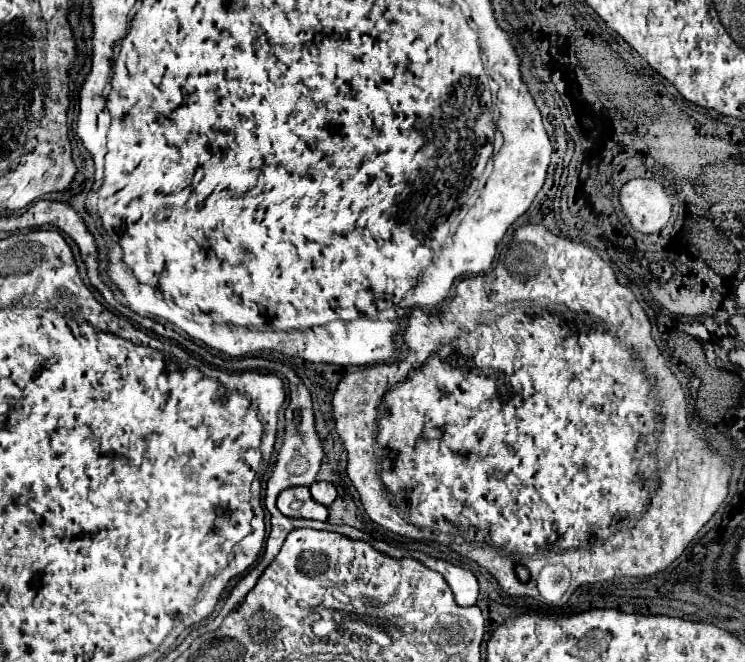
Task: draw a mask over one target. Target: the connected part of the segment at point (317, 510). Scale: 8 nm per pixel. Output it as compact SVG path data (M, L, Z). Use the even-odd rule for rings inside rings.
M308 486L286 488L278 496L278 510L288 518L312 518L312 520L322 520L322 522L328 518L328 508L312 500Z

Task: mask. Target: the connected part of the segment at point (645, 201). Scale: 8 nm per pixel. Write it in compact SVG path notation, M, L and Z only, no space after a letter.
M650 178L628 180L618 194L620 208L632 228L644 234L660 232L670 222L672 204L662 190L662 184Z

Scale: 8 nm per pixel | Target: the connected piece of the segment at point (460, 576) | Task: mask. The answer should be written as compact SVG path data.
M404 548L404 556L420 558L428 568L440 572L446 578L448 586L452 588L452 592L456 596L456 602L460 606L472 606L472 604L476 604L476 598L478 598L478 580L476 580L476 576L470 570L466 570L462 566L454 566L454 564L450 564L446 560L432 558L432 556L428 556L424 552L418 552L418 550L406 550Z

